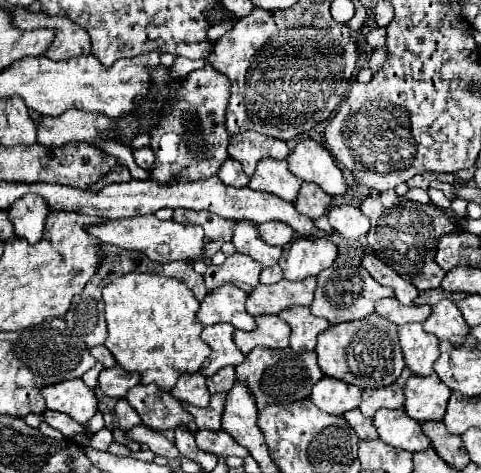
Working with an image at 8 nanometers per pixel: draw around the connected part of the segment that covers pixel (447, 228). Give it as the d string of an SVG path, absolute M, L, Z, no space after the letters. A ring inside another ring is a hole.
M386 191L378 199L364 199L360 209L370 219L370 231L366 235L368 245L378 257L382 257L382 261L386 261L386 265L390 265L400 277L406 277L406 281L410 281L420 291L440 287L442 275L446 271L434 261L438 237L458 229L448 217L444 217L436 207L408 203L394 191Z

